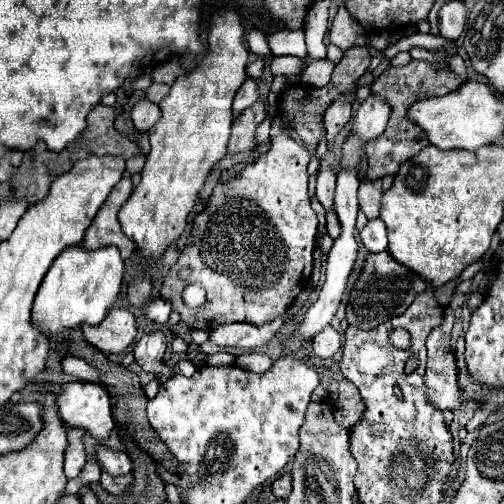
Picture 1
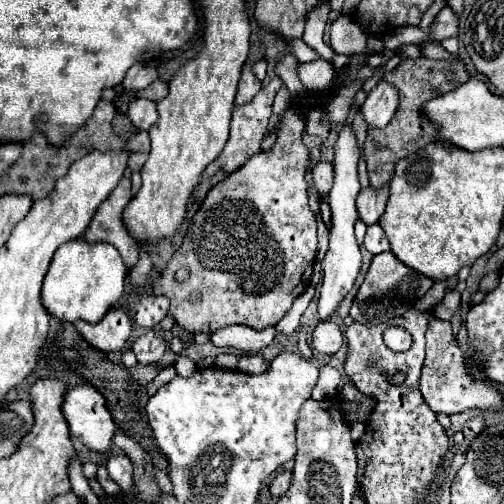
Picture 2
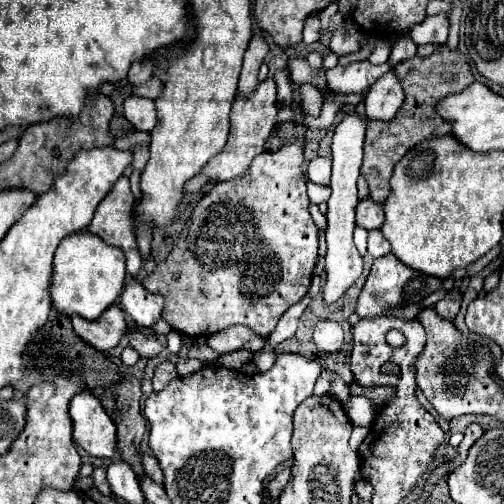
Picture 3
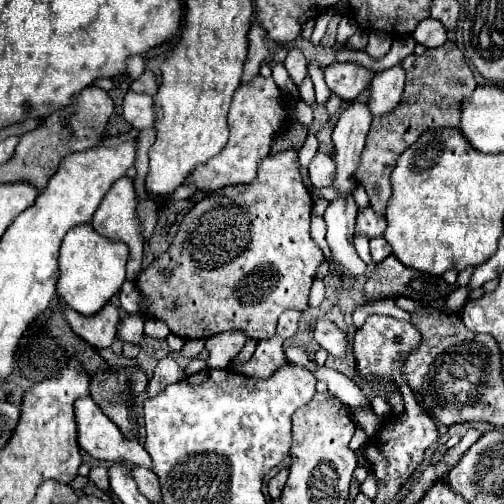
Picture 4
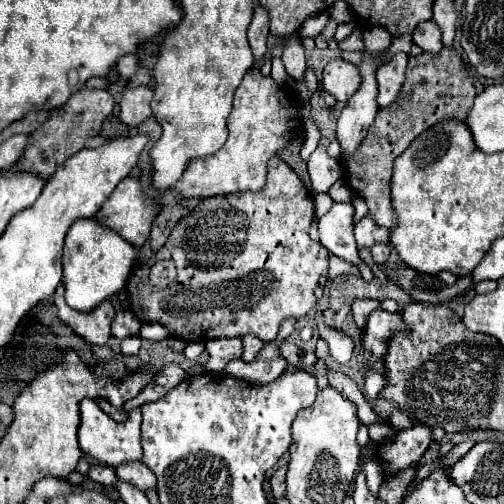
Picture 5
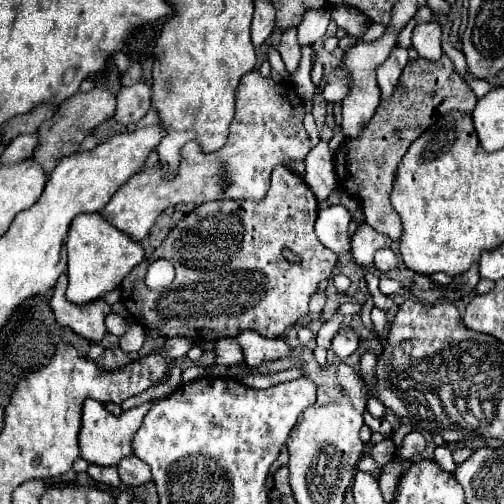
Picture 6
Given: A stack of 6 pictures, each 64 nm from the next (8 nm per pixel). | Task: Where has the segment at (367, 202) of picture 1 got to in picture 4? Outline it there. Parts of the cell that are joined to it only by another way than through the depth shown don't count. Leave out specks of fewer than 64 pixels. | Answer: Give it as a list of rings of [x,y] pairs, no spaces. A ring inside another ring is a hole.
[[[366,206],[358,212],[358,218],[356,218],[356,230],[358,232],[372,238],[372,236],[382,236],[384,228],[386,228],[386,218],[376,214],[370,206]]]

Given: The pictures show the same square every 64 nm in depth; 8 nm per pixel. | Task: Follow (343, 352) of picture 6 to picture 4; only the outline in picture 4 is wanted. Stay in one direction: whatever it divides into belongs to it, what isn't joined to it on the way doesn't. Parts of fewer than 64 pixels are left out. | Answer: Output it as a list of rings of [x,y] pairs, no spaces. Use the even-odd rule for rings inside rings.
[[[320,318],[314,326],[314,338],[320,344],[320,348],[324,348],[328,354],[342,358],[346,354],[346,334],[330,320]]]

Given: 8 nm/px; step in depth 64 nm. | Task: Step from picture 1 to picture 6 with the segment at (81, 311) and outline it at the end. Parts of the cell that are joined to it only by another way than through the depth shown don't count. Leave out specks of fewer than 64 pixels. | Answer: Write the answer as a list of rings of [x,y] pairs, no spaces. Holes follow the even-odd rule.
[[[80,214],[72,220],[66,238],[68,252],[68,290],[66,298],[72,304],[84,306],[100,300],[106,292],[118,288],[124,276],[144,260],[144,250],[134,240],[128,240],[124,232],[112,228],[100,214]]]

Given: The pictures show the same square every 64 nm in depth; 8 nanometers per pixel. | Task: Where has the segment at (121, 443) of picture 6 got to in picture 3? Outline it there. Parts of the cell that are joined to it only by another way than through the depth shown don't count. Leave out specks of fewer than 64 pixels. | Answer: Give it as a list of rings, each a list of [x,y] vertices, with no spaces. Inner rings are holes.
[[[82,390],[72,396],[68,414],[72,418],[74,442],[78,442],[88,454],[112,458],[118,452],[116,424],[90,390]],[[142,454],[142,464],[144,464],[144,470],[148,476],[152,476],[152,480],[156,480],[156,484],[164,484],[164,474],[160,470],[160,464],[156,458],[150,458],[148,454]]]

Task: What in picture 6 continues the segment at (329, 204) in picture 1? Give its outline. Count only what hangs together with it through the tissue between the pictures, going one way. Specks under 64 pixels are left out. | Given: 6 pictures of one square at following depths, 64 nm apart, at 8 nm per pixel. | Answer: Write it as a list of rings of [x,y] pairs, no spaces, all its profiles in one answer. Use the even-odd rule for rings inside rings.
[[[320,140],[306,156],[306,184],[318,200],[326,200],[338,186],[334,172],[334,156],[328,150],[328,142]]]

